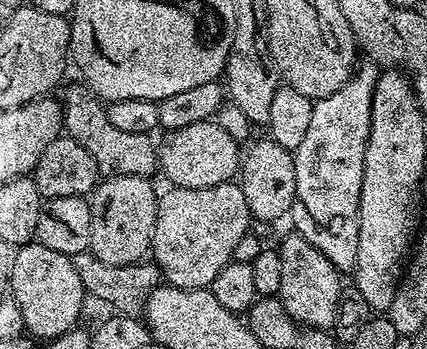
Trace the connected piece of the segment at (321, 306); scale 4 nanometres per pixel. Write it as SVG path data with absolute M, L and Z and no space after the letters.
M296 231L290 232L290 237L282 245L279 252L283 261L283 273L279 282L277 296L281 298L286 313L298 325L309 325L312 329L332 330L337 314L337 301L341 297L343 282L342 274L307 239L303 239Z

